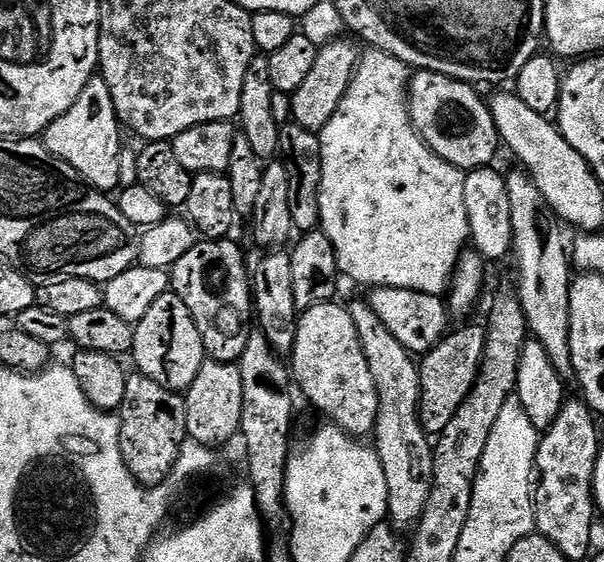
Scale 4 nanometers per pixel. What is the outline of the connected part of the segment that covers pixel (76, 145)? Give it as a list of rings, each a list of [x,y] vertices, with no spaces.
[[[94,77],[89,80],[83,93],[79,93],[75,105],[71,105],[67,113],[51,121],[51,125],[43,133],[43,142],[45,148],[59,161],[71,165],[71,169],[75,169],[84,183],[102,193],[113,193],[122,186],[121,131],[123,132],[123,124],[117,117],[111,89],[107,89],[105,79]]]

